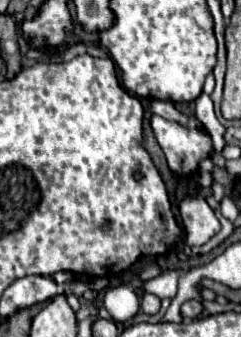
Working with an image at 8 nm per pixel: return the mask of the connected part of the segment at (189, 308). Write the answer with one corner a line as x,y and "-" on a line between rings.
190,300
190,302
186,302
186,304
182,306
182,316
184,316
184,320
194,320
194,318
198,318
202,312
204,312
204,306
202,306
202,302
198,302
198,300

